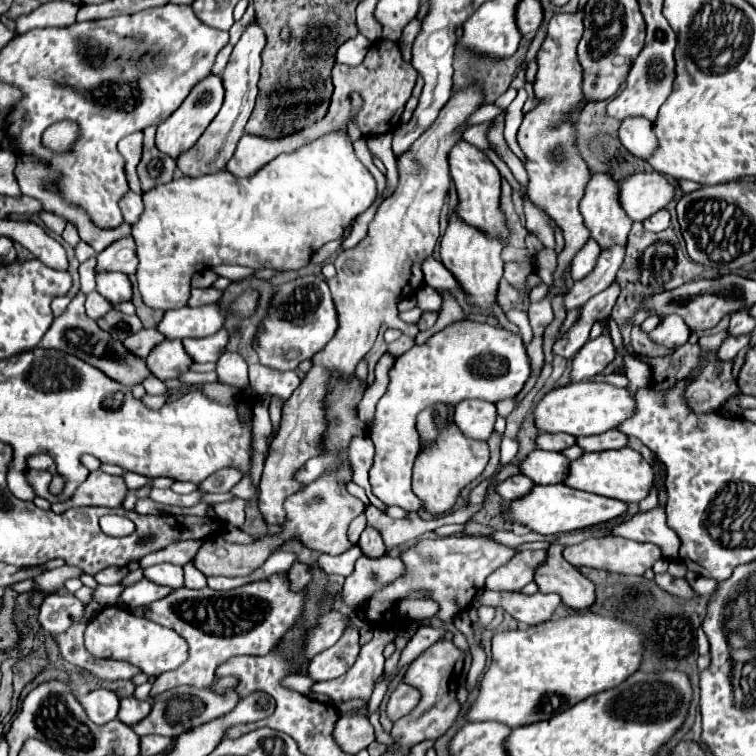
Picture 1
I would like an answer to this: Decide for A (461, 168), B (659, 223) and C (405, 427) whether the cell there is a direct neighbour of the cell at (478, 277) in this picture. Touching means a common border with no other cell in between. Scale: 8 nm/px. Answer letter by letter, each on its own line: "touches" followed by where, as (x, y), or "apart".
A: touches (478, 229)
B: apart
C: touches (509, 330)

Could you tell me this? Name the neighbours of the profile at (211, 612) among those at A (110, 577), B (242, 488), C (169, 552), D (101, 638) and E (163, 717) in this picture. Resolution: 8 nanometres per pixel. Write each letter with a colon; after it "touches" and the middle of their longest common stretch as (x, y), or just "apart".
A: apart
B: apart
C: apart
D: touches (181, 637)
E: touches (180, 685)

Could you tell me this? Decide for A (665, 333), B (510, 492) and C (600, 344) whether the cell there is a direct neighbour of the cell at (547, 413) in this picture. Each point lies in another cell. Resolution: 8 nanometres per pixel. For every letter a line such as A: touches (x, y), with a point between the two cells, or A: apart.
A: apart
B: apart
C: touches (579, 381)

